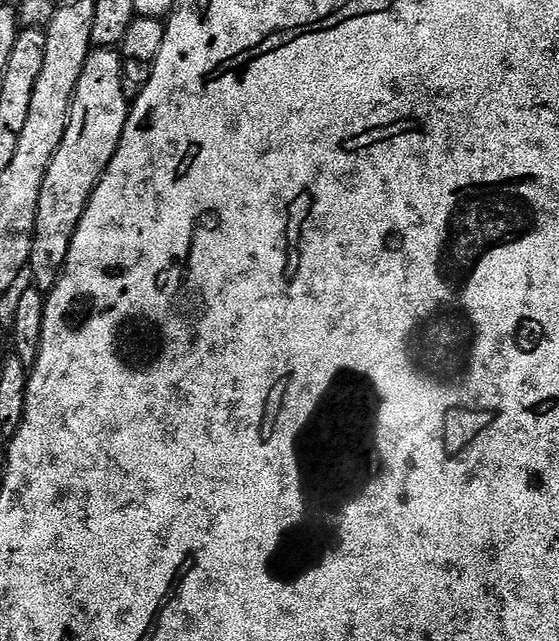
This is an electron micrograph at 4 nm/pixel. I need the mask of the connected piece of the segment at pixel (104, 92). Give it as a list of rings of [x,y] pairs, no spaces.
[[[96,48],[89,52],[86,64],[82,66],[82,78],[78,78],[78,86],[74,90],[66,135],[62,138],[62,146],[58,146],[58,154],[54,154],[54,162],[50,162],[50,170],[46,170],[46,178],[42,182],[42,194],[38,197],[34,250],[30,250],[28,268],[30,273],[32,272],[31,283],[45,294],[51,292],[60,281],[60,275],[64,273],[64,263],[70,254],[70,242],[74,242],[74,234],[78,230],[78,222],[82,222],[82,214],[106,166],[110,166],[110,158],[114,158],[118,150],[118,142],[128,121],[130,107],[130,96],[124,93],[124,68],[126,69],[126,64],[119,51],[111,48]]]

